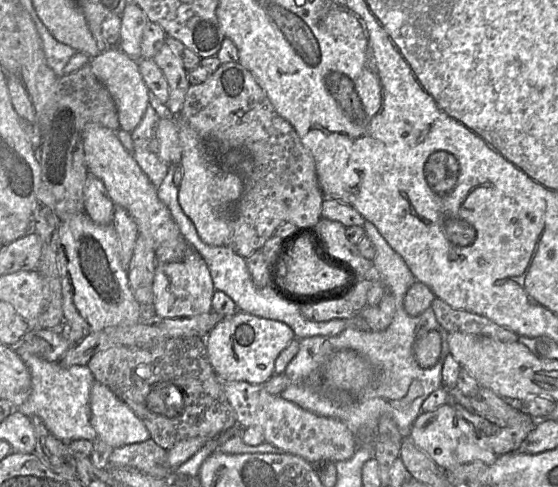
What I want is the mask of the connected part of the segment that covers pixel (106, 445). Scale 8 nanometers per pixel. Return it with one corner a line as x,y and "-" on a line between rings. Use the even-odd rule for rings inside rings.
95,381
91,387
90,407
91,425
96,432
96,439
92,442
94,450
89,458
96,468
108,468
109,457
114,449
150,439
148,429
135,413
108,387
98,381

